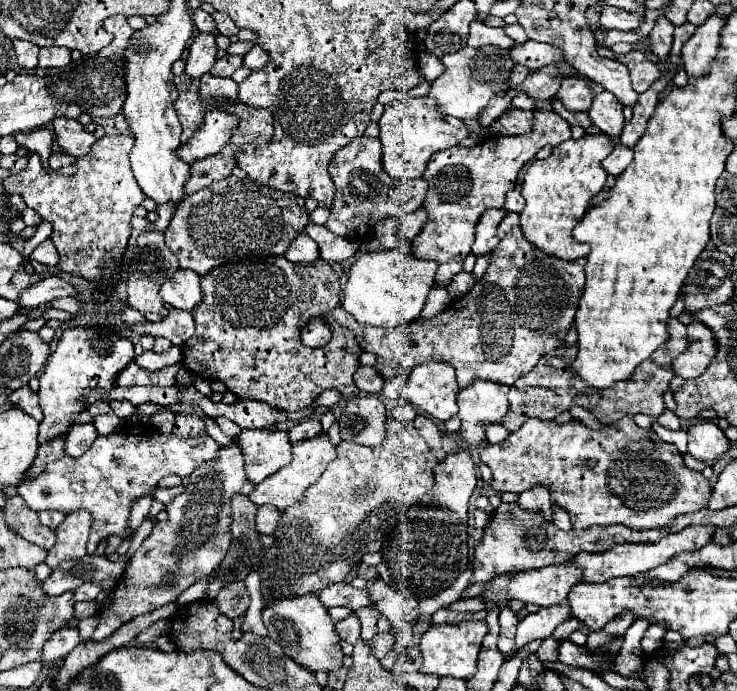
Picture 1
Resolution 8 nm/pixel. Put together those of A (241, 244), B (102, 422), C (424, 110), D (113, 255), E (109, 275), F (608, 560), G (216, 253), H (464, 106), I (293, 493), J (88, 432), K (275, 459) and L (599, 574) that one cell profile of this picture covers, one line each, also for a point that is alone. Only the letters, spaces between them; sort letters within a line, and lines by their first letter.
A G
B
C
D E
F L
H
I
J
K

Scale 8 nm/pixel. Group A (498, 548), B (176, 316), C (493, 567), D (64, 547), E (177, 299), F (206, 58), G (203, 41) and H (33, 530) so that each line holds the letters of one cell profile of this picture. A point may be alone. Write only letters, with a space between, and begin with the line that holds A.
A C
B
D
E
F G
H

